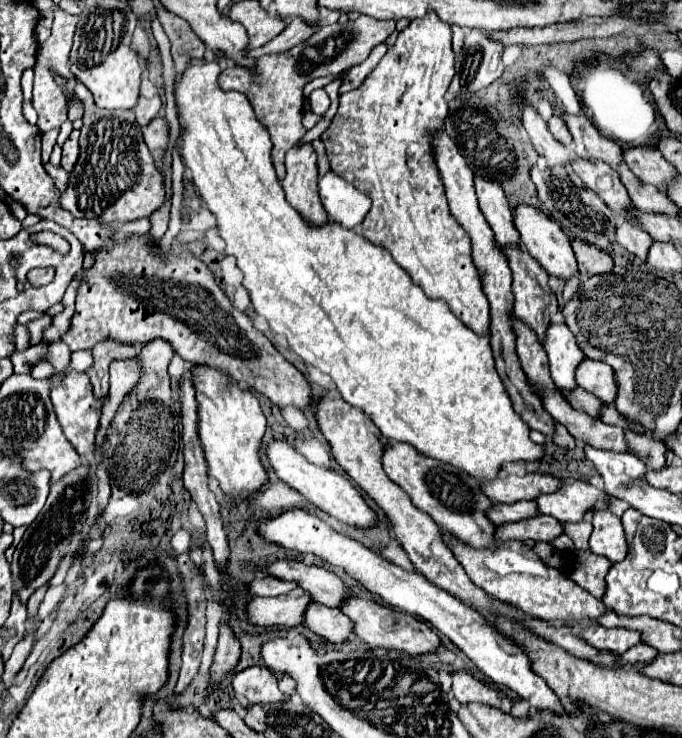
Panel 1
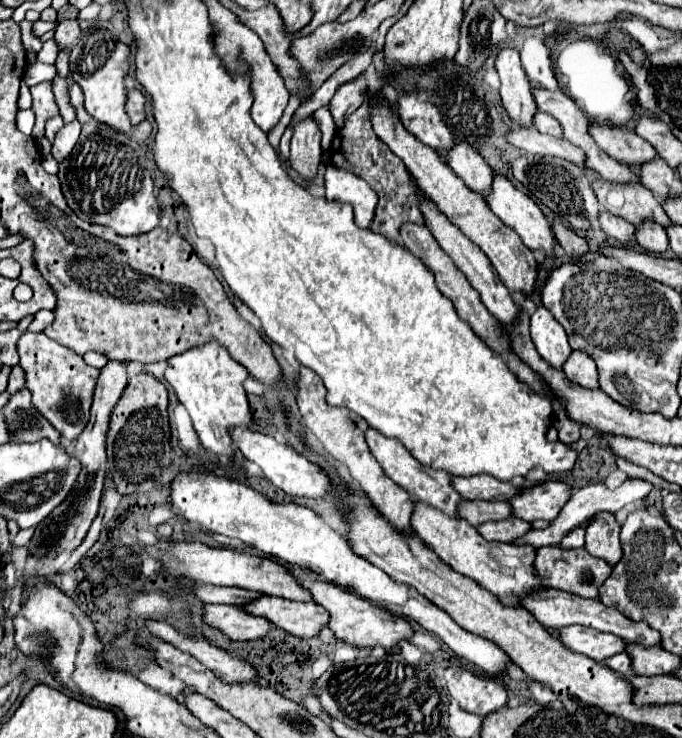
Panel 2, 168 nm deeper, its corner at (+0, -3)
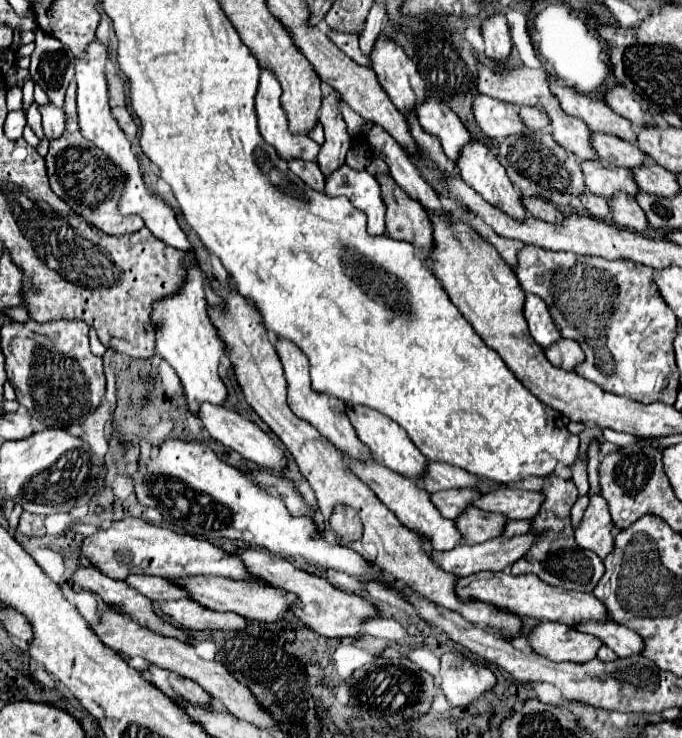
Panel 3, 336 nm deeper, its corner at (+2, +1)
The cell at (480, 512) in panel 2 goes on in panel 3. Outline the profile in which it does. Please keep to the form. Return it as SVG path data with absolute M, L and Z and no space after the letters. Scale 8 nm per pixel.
M448 489L432 493L430 501L436 505L436 509L440 509L442 517L454 519L468 507L472 497L476 497L476 489Z

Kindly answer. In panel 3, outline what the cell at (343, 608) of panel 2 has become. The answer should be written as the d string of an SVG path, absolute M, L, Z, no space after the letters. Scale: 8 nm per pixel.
M238 549L232 553L236 553L242 559L248 575L262 579L264 583L268 583L272 587L296 593L298 599L290 605L288 611L292 615L296 615L306 627L310 627L312 631L316 631L322 637L330 637L330 639L332 637L358 637L358 629L360 629L362 621L378 615L376 607L370 601L366 601L364 597L340 591L340 589L332 587L326 579L312 575L312 573L306 573L302 569L296 569L282 555L268 553L266 549Z

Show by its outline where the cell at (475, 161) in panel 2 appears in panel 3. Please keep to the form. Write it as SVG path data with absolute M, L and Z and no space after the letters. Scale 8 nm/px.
M430 91L426 93L424 101L418 103L416 115L424 131L438 135L444 145L444 153L452 157L452 161L456 161L456 153L460 153L460 145L466 145L470 141L470 133L460 121L460 117L444 101L440 101L438 95Z

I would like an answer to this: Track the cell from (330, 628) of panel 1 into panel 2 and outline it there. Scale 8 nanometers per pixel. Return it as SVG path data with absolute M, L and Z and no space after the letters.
M270 595L252 601L246 605L246 611L258 617L266 617L276 627L302 639L318 637L318 633L328 627L330 621L326 609L322 609L318 603L298 603Z

